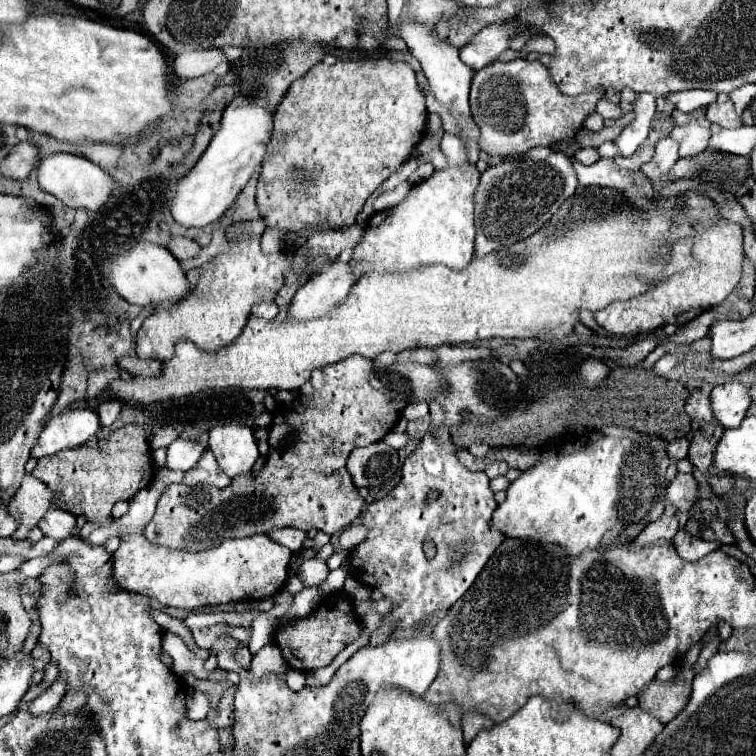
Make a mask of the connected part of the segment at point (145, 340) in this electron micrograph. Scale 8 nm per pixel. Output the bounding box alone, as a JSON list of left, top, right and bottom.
[136,238,290,362]

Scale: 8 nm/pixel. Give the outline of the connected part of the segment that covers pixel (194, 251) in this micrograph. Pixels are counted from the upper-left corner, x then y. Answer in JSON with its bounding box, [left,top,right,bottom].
[166,236,202,262]

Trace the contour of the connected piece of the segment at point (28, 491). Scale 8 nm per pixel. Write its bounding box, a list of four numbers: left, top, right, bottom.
[8,474,52,538]

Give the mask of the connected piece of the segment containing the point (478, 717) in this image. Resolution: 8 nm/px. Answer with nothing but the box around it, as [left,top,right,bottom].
[462,712,494,744]

